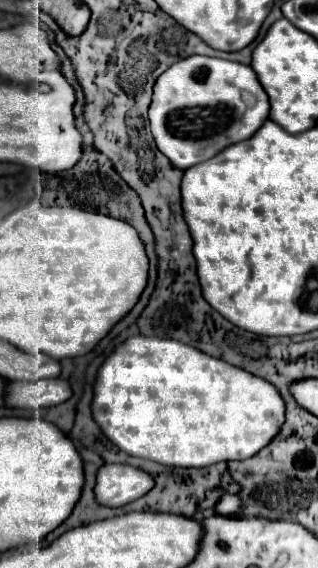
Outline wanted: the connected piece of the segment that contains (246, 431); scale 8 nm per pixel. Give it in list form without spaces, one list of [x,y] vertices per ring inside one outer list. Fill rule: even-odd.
[[[142,335],[128,337],[106,357],[94,381],[90,407],[110,443],[132,457],[170,467],[208,467],[220,461],[248,459],[266,447],[284,423],[284,401],[268,381],[180,341]]]

